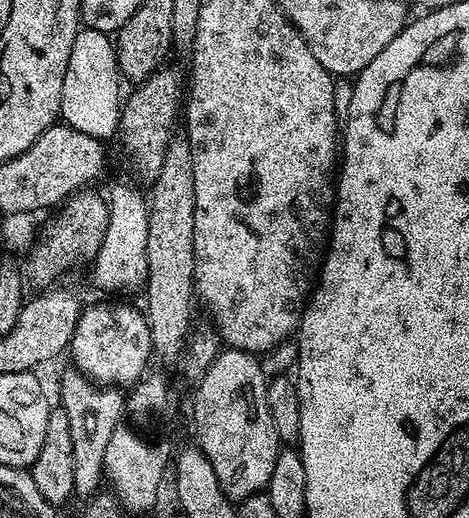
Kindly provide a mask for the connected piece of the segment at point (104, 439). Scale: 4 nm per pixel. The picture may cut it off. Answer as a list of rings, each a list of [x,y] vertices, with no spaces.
[[[68,367],[60,377],[59,404],[70,419],[70,439],[74,443],[74,487],[77,498],[90,498],[101,488],[105,480],[106,446],[109,445],[110,435],[114,435],[114,427],[118,427],[120,416],[124,413],[125,400],[125,394],[119,388],[97,387],[75,367]]]

